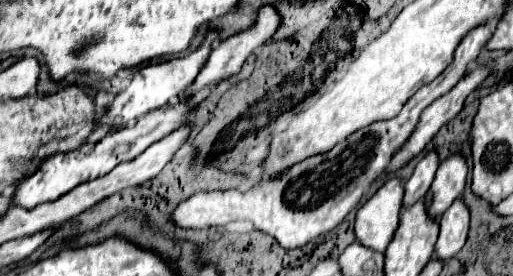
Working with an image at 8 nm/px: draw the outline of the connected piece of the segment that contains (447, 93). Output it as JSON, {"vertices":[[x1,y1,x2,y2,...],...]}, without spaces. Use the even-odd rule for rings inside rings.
{"vertices":[[482,24,470,30,460,40,460,46,456,46,452,66,448,66,448,70,444,70,434,82,422,86,404,104,402,112,394,116,392,120,374,122,372,126,366,126,366,130,358,130,356,134,352,134,352,138,346,138,344,142,340,142,340,146,336,146,328,154,318,154,316,158,308,158,308,162,300,162,292,166,292,170,288,170,288,174,282,174,282,178,264,180,262,184,250,188,248,192,242,192,242,194,238,190,196,192,194,196,190,196,188,200,182,200,174,208,170,222,178,228,202,230,210,226,224,226,232,220,250,220,254,228,274,236,282,248,300,248,306,242,314,240,316,236,336,228,346,218,346,214,360,204,364,188,368,188,386,170,386,166,390,174,404,168,414,156,418,156,424,150,424,146,438,134,438,130,462,110,466,96,488,76,490,68,480,66,472,74,462,78,466,66,472,60,476,60,476,56,480,54,488,38,492,38,492,30,488,24]]}

